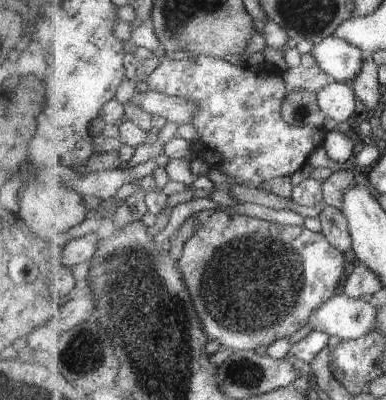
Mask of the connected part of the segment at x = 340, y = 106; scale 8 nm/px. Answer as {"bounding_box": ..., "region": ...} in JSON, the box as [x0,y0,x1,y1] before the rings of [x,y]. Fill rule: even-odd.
{"bounding_box":[318,81,356,123],"region":[[[334,81],[322,88],[318,94],[318,105],[326,117],[341,123],[356,110],[356,94],[354,88],[347,82]]]}

